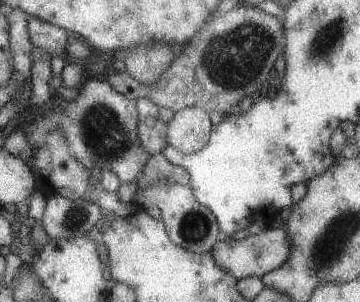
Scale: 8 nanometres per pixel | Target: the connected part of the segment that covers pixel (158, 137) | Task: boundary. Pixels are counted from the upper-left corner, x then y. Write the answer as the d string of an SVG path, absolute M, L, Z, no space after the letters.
M138 99L138 136L141 149L150 156L162 154L169 146L167 124L159 119L159 107L149 99Z

